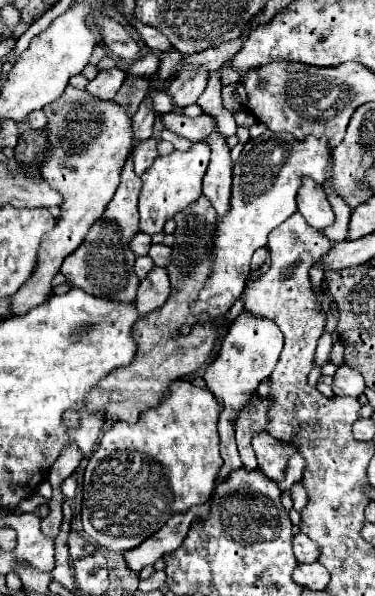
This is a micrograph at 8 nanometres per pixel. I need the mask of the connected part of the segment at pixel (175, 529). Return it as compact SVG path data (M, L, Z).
M203 505L189 509L185 515L173 515L153 537L137 545L137 549L129 549L123 553L127 567L133 573L139 573L145 565L153 565L165 553L177 549L183 543L193 521L197 521L199 517L207 517L207 515L209 515L209 507L203 507Z

